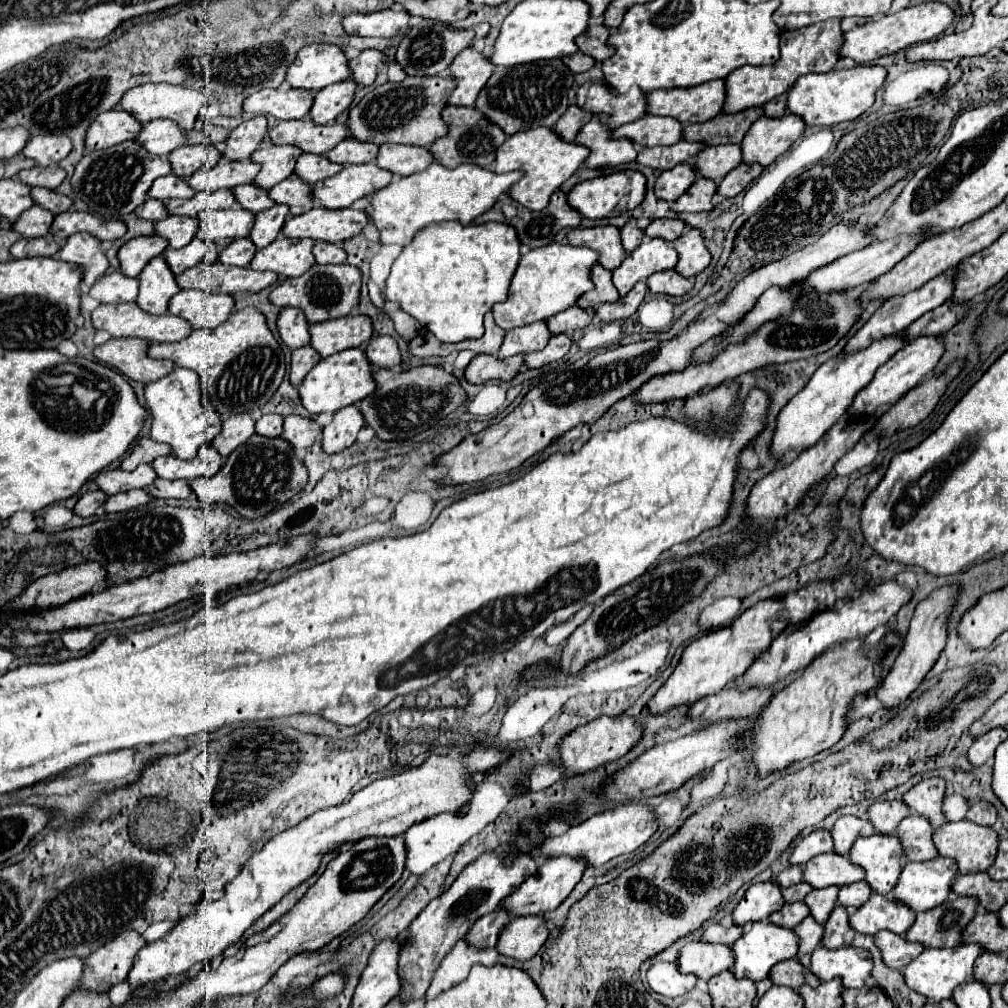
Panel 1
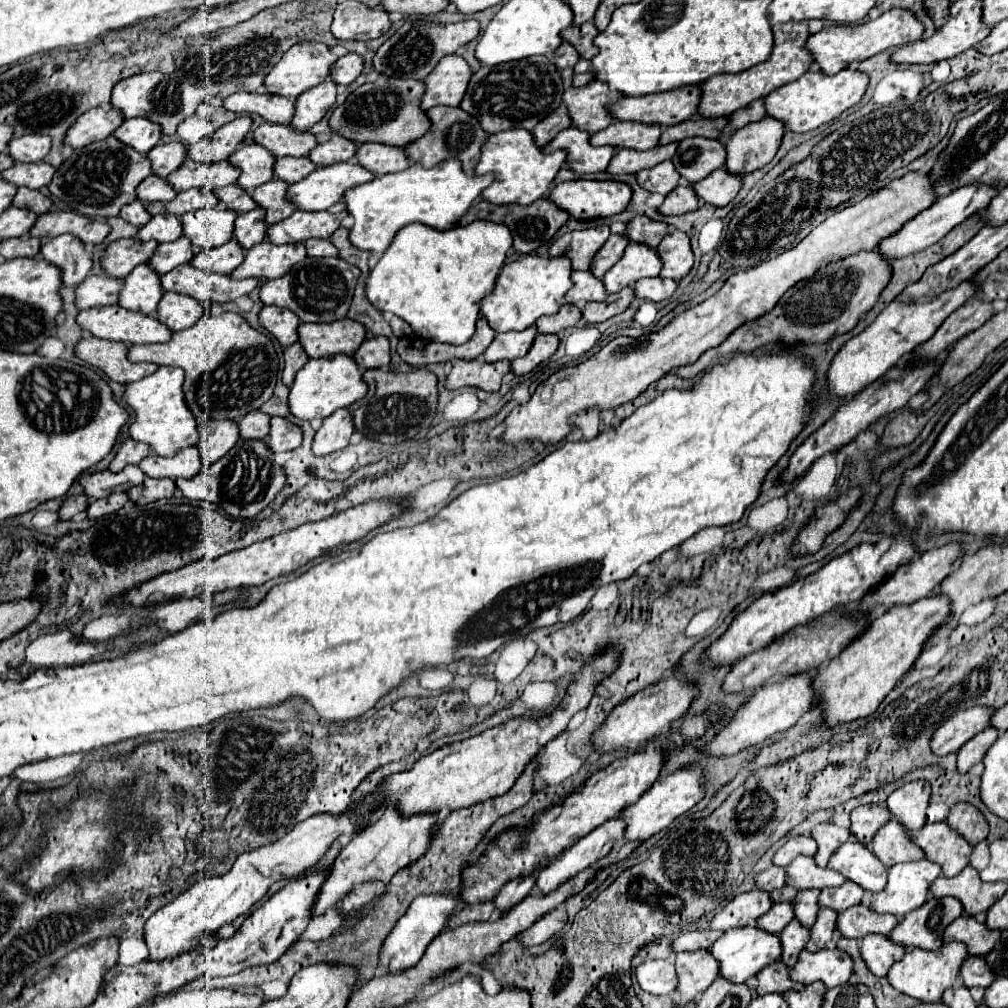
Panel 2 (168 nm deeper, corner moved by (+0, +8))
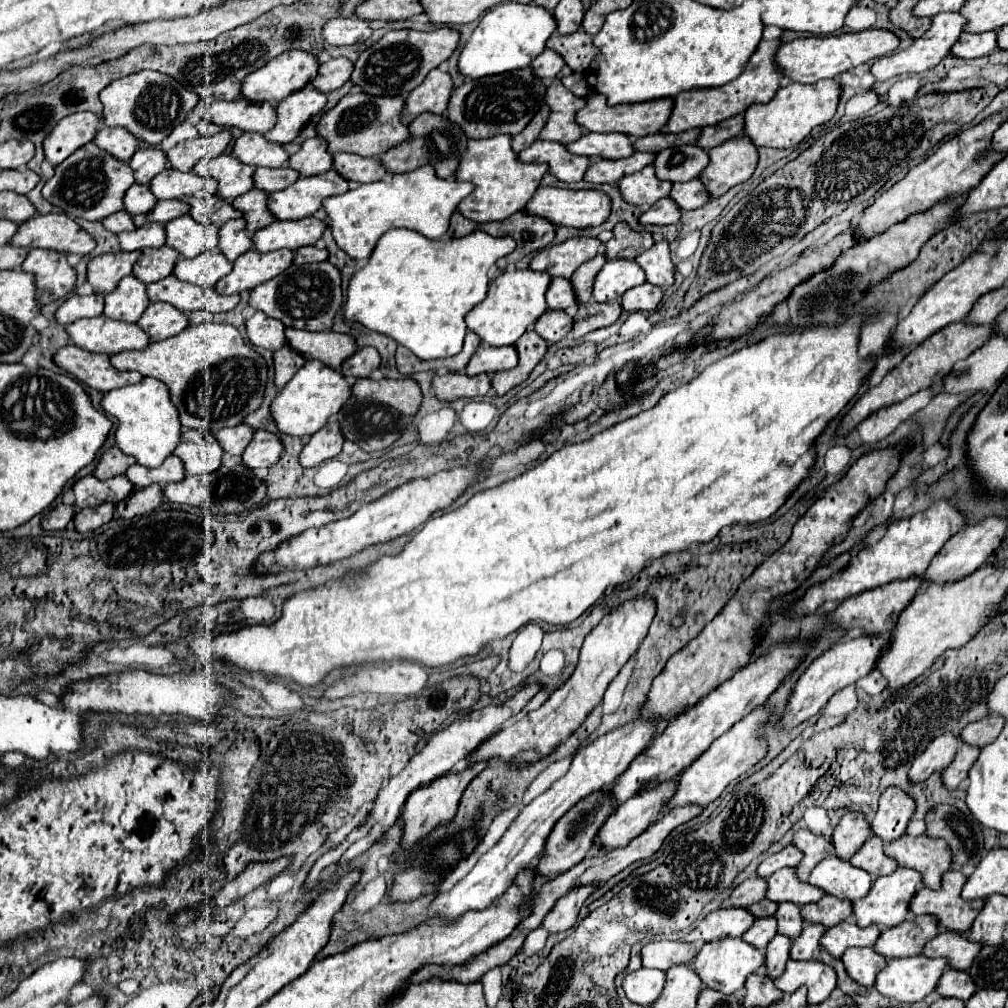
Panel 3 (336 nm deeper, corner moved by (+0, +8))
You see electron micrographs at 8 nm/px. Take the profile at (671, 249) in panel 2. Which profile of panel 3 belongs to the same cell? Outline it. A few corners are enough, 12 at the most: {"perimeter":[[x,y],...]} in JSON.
{"perimeter":[[668,241],[652,245],[634,259],[646,281],[658,287],[674,283]]}

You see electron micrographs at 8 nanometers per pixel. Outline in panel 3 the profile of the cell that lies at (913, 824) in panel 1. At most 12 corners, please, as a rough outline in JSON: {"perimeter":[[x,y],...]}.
{"perimeter":[[870,837],[850,859],[872,877],[896,871],[882,841]]}

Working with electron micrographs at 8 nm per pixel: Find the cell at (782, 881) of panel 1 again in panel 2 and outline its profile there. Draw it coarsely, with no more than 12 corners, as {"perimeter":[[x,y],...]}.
{"perimeter":[[770,867],[756,877],[756,885],[774,891],[786,885],[786,869]]}

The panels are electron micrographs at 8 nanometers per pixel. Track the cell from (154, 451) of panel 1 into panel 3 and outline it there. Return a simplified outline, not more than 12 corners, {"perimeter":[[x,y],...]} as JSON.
{"perimeter":[[106,449],[92,471],[100,481],[122,475],[132,457]]}

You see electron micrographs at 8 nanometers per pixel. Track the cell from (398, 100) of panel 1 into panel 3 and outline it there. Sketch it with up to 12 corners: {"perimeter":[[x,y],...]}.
{"perimeter":[[346,95],[316,135],[328,153],[380,157],[408,139],[404,97]]}

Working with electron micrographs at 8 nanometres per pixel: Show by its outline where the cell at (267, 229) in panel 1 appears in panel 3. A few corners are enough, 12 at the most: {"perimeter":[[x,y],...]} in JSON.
{"perimeter":[[244,219],[220,227],[218,247],[228,261],[252,249]]}

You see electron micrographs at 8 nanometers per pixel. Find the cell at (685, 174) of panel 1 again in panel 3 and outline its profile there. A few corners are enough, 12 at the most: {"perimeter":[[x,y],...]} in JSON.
{"perimeter":[[652,165],[618,181],[630,205],[654,205],[668,197],[666,181],[656,181]]}

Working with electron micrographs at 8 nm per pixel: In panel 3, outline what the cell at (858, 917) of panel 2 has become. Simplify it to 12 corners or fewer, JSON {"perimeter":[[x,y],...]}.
{"perimeter":[[842,921],[820,939],[822,951],[840,957],[848,947],[870,947],[878,927]]}

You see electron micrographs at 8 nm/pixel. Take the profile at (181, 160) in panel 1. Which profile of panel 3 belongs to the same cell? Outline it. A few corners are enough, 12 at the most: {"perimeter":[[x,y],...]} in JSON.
{"perimeter":[[158,147],[138,149],[130,161],[134,181],[148,183],[166,169]]}

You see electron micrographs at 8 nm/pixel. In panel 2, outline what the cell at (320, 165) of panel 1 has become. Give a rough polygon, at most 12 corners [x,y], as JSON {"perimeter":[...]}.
{"perimeter":[[308,157],[276,159],[276,177],[296,183],[316,165]]}

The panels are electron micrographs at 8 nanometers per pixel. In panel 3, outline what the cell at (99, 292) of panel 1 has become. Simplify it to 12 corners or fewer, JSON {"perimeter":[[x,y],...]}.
{"perimeter":[[72,295],[58,307],[54,319],[70,325],[98,317],[104,295]]}

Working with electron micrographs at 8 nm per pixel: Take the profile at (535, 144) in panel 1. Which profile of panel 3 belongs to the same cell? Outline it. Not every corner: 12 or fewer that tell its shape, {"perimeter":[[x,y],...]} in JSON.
{"perimeter":[[508,135],[468,141],[456,209],[476,223],[524,209],[548,165],[520,163]]}

